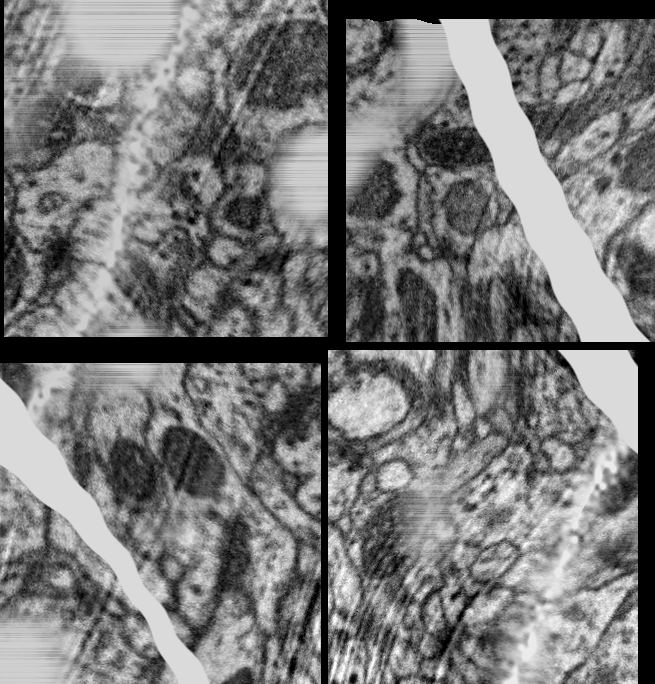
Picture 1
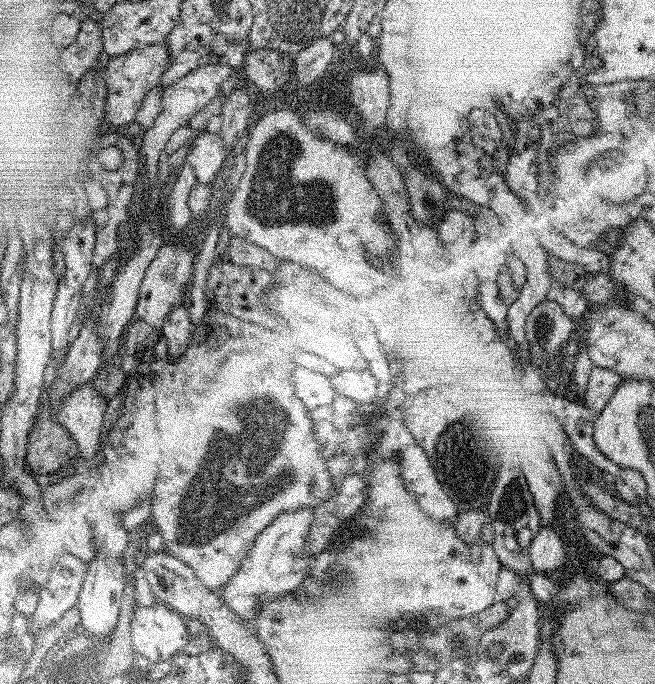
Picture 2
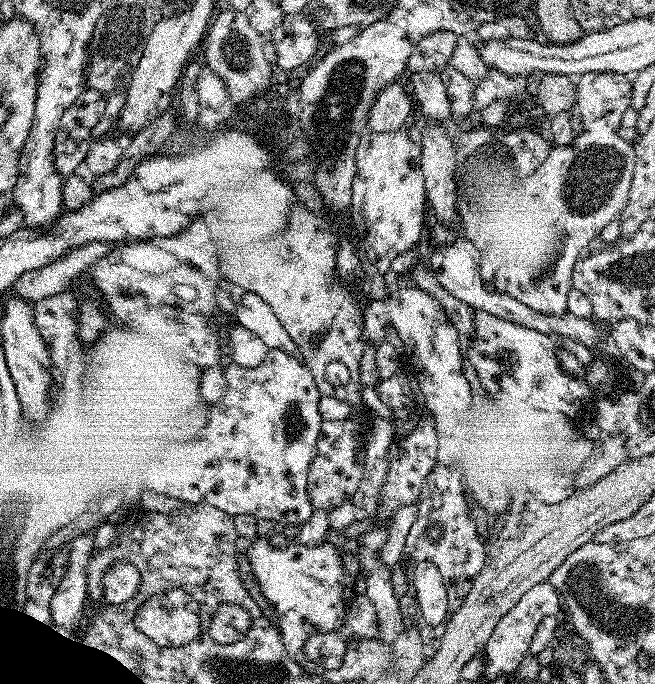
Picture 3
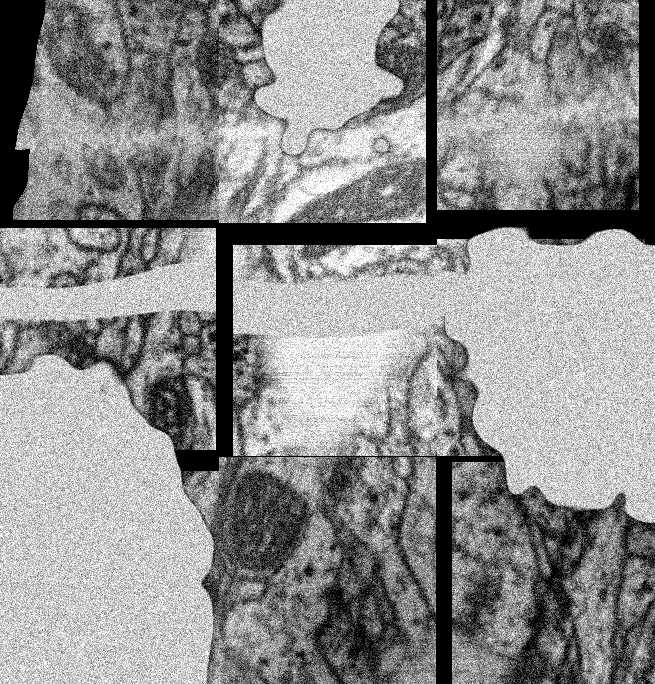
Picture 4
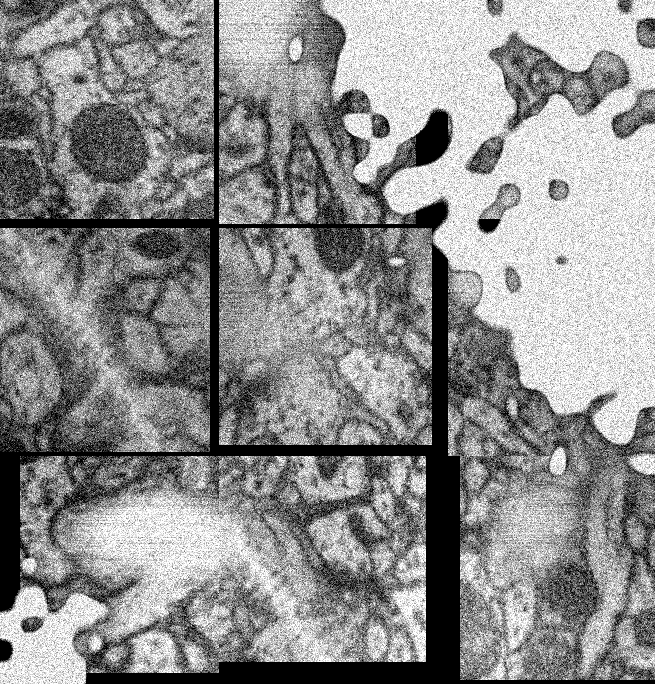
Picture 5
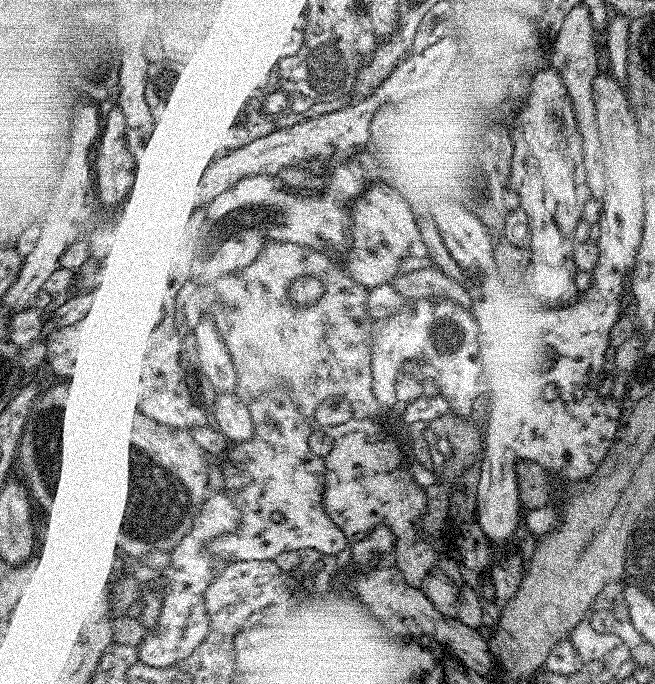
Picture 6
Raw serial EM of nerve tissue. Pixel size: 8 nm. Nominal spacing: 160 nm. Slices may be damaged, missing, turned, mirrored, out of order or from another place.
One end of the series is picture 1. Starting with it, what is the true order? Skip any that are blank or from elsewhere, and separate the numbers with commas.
1, 5, 3, 6, 4, 2

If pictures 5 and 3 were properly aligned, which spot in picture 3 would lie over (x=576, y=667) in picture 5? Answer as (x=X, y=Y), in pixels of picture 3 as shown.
(x=156, y=42)

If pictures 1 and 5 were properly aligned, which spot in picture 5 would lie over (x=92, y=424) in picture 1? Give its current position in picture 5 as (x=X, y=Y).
(x=244, y=251)

